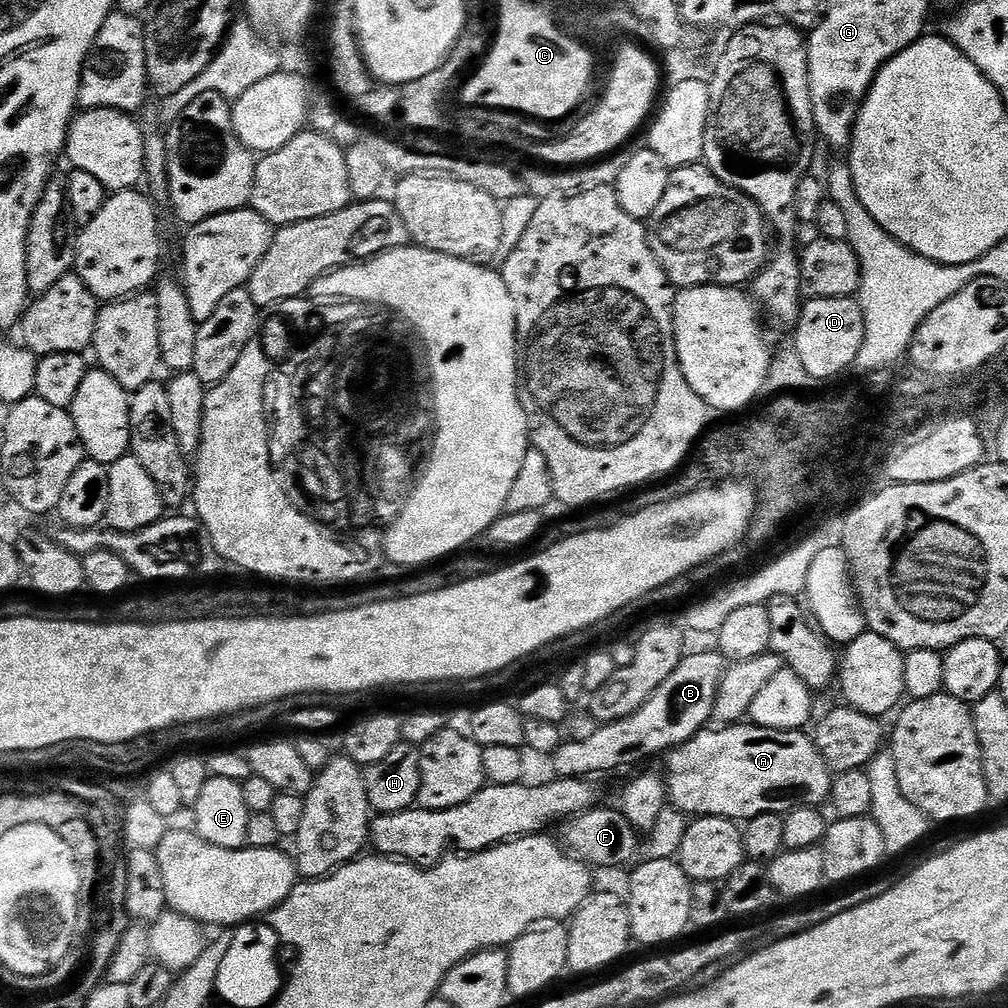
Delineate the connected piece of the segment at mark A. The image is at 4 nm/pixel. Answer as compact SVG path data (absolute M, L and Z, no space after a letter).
M737 722L727 726L709 726L690 738L680 748L667 753L668 798L670 804L689 817L721 816L727 820L747 822L758 814L789 812L804 804L820 806L831 797L834 773L816 748L811 735L799 732L775 732L759 728L751 722Z

